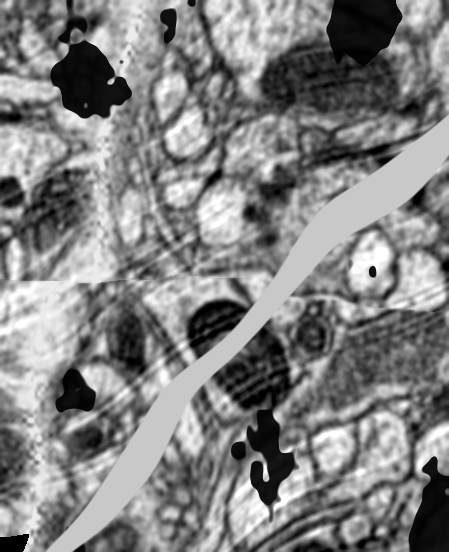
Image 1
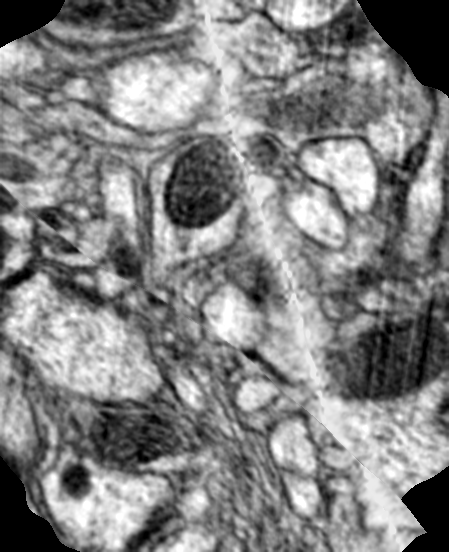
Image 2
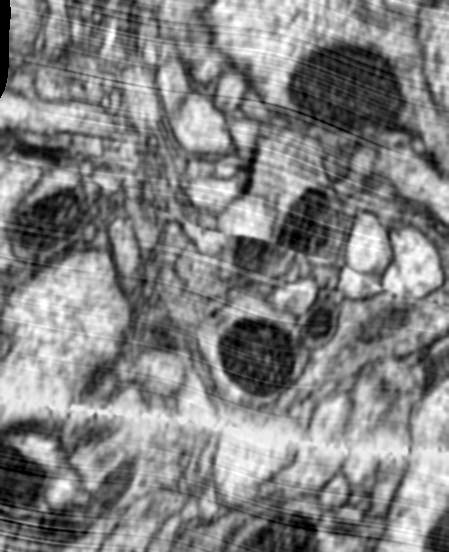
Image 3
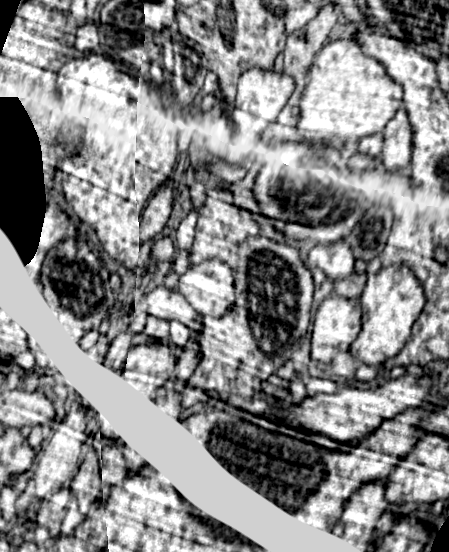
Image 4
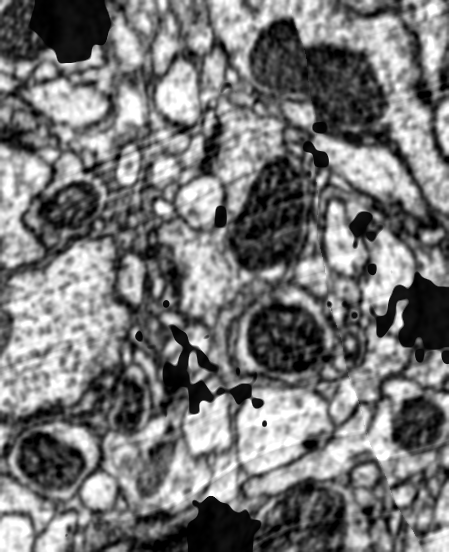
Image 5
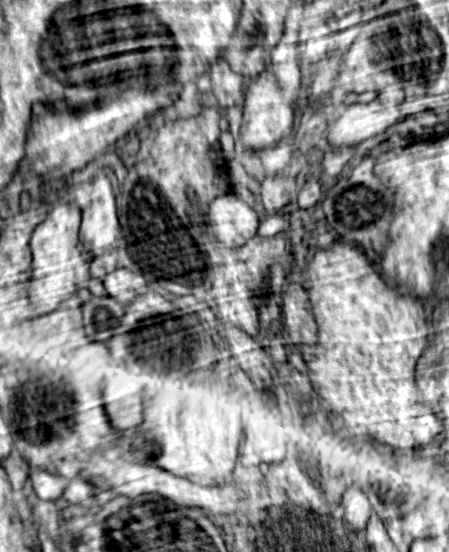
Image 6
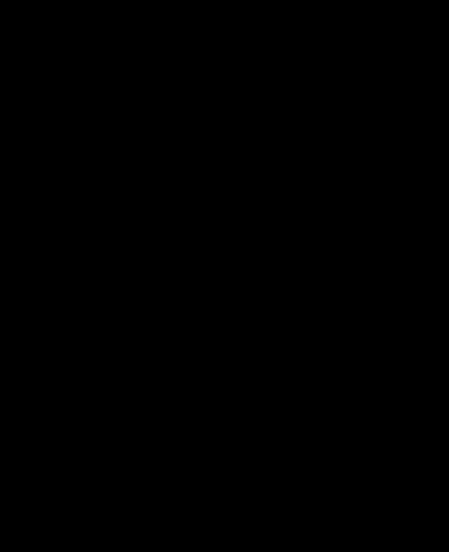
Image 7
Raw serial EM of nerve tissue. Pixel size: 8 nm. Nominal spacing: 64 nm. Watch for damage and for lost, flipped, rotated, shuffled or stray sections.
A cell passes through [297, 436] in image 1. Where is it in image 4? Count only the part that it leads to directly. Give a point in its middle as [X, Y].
[370, 144]

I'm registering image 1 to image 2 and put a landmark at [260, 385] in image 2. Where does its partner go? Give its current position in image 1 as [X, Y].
[191, 193]

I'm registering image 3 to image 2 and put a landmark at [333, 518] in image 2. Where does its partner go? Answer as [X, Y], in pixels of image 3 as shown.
[178, 48]

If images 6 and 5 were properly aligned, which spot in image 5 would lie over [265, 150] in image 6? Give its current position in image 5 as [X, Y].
[175, 122]

